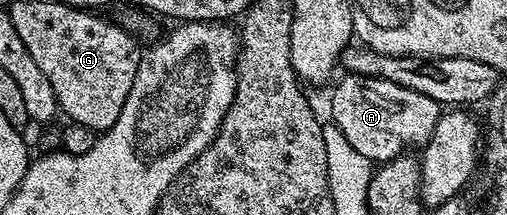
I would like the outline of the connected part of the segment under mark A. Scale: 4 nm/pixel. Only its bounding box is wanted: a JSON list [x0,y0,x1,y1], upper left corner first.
[331,73,442,163]

